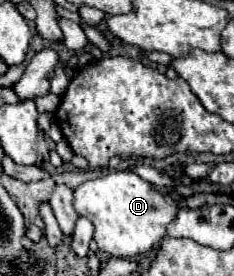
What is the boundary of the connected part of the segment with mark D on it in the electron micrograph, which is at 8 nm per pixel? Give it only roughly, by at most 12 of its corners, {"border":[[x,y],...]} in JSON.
{"border":[[133,171],[81,183],[75,211],[99,251],[133,257],[177,215]]}

